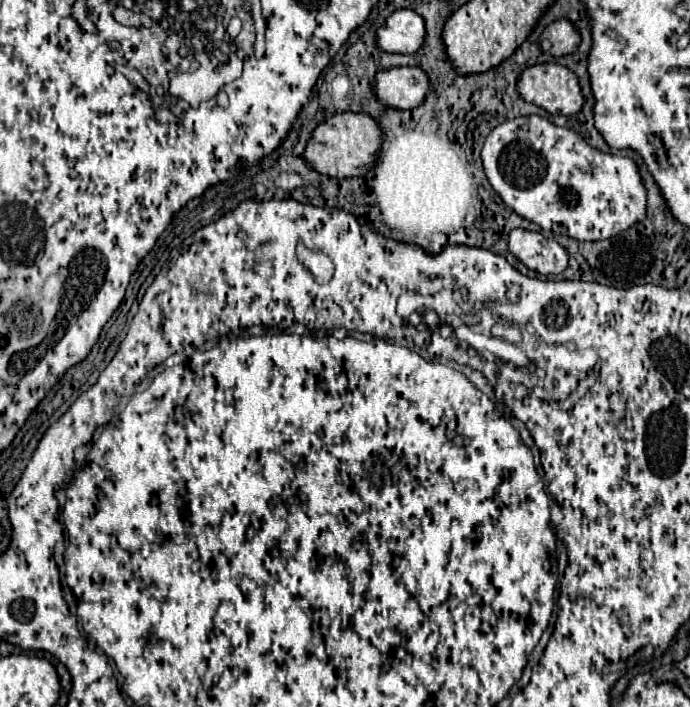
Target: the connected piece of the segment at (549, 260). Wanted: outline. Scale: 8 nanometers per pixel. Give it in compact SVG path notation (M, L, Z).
M516 228L508 236L508 250L530 270L538 274L560 274L568 266L566 250L556 242L544 238L540 232Z

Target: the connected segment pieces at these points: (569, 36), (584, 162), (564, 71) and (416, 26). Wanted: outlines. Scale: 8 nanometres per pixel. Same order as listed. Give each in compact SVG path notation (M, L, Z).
M556 20L544 28L540 34L540 50L550 56L566 56L576 50L580 36L576 34L572 22Z
M540 116L498 124L482 148L490 186L518 216L574 240L606 240L646 216L646 190L636 162L590 148L578 134Z
M536 64L522 70L516 90L526 102L544 108L548 114L570 116L584 104L574 72L560 64Z
M396 10L376 30L376 46L388 54L410 54L422 46L424 20L414 10Z

